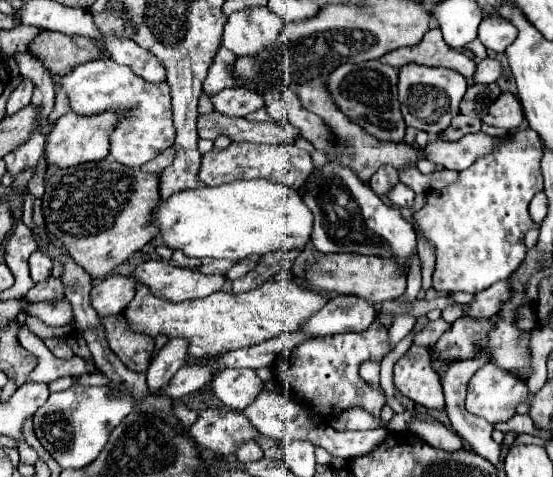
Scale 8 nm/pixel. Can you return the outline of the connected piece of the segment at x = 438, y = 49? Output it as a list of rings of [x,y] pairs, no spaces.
[[[438,28],[426,32],[422,42],[416,44],[414,48],[396,48],[394,52],[388,52],[380,60],[382,64],[390,64],[392,68],[402,68],[404,64],[410,62],[426,64],[426,66],[444,66],[460,72],[468,80],[474,74],[474,66],[476,66],[472,56],[466,56],[464,52],[446,46],[442,32],[438,32]]]

